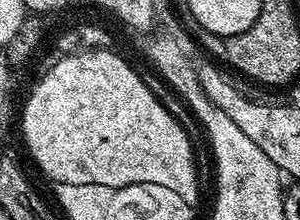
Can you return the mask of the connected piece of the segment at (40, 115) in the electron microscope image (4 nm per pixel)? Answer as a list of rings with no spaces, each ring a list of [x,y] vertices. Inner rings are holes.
[[[109,48],[80,49],[77,53],[62,58],[50,71],[43,73],[34,86],[26,107],[22,110],[22,134],[26,137],[26,146],[30,149],[32,157],[38,161],[38,166],[47,174],[47,179],[54,183],[57,178],[66,178],[66,182],[105,182],[107,184],[121,184],[123,187],[134,185],[137,182],[151,182],[160,184],[174,192],[188,195],[189,198],[200,198],[198,188],[198,174],[194,171],[194,150],[190,147],[190,138],[186,130],[166,111],[166,106],[146,87],[146,82],[121,58],[113,54]]]

